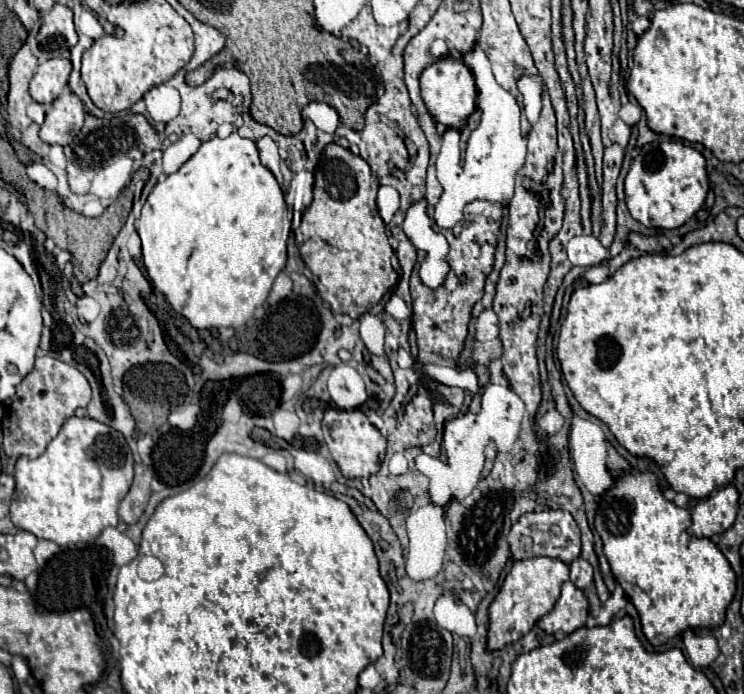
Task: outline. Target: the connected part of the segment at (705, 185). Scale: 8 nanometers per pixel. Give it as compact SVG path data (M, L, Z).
M667 140L661 144L645 144L639 152L639 156L633 160L631 170L625 178L625 202L631 212L631 216L641 222L647 228L659 228L659 230L675 230L683 226L687 220L691 220L705 204L709 192L709 178L705 170L705 158L691 146L675 140Z

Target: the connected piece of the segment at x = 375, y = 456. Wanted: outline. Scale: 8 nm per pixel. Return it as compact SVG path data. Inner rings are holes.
M327 408L323 416L323 436L345 478L369 478L371 474L379 472L381 460L385 456L385 438L361 410L343 412L339 408Z

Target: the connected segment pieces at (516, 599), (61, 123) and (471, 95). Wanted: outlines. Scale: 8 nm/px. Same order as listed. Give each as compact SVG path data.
M529 558L513 564L511 572L489 606L489 628L487 628L487 650L495 652L527 634L539 618L543 618L555 606L561 584L569 580L569 566L553 558Z
M61 94L53 100L49 112L45 114L39 136L47 144L67 146L83 128L83 120L83 102L75 94Z
M447 54L443 58L437 58L421 72L421 96L427 104L427 110L433 114L435 122L445 124L447 128L461 128L467 116L475 110L477 88L473 72L465 66L459 54Z

